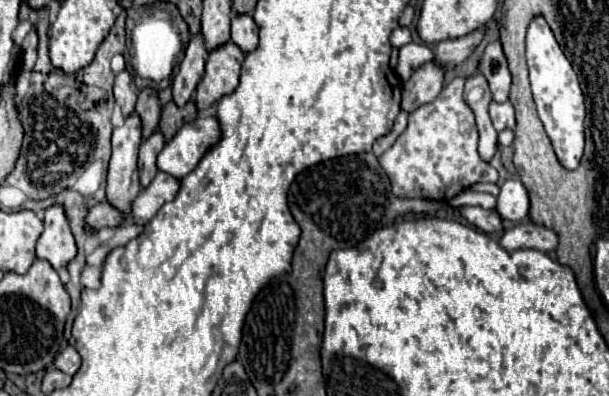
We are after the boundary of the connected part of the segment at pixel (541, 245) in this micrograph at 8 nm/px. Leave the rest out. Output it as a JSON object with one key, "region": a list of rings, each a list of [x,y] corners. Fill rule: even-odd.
{"region":[[[532,221],[520,223],[512,229],[506,229],[500,245],[508,251],[516,251],[516,249],[536,249],[542,253],[554,251],[558,245],[558,237],[552,229],[546,229],[542,225],[536,225]]]}

